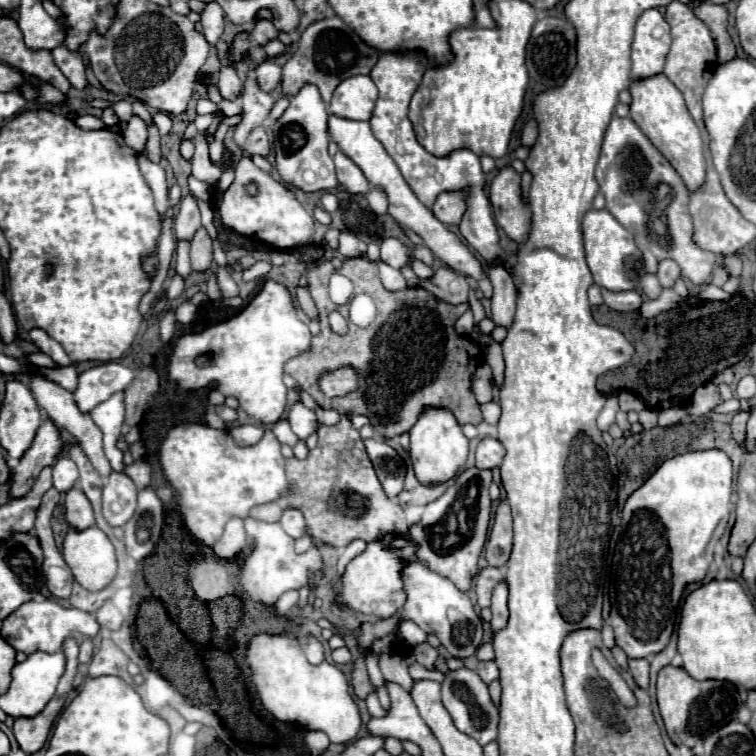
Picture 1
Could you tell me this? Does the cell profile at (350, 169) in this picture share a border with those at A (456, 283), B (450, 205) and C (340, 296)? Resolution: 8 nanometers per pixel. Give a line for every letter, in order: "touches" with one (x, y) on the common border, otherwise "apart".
A: apart
B: apart
C: apart

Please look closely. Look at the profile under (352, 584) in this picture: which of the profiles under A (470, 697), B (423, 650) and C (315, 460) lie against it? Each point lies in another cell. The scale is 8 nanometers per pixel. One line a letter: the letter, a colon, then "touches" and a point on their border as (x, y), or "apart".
A: apart
B: apart
C: touches (387, 533)

